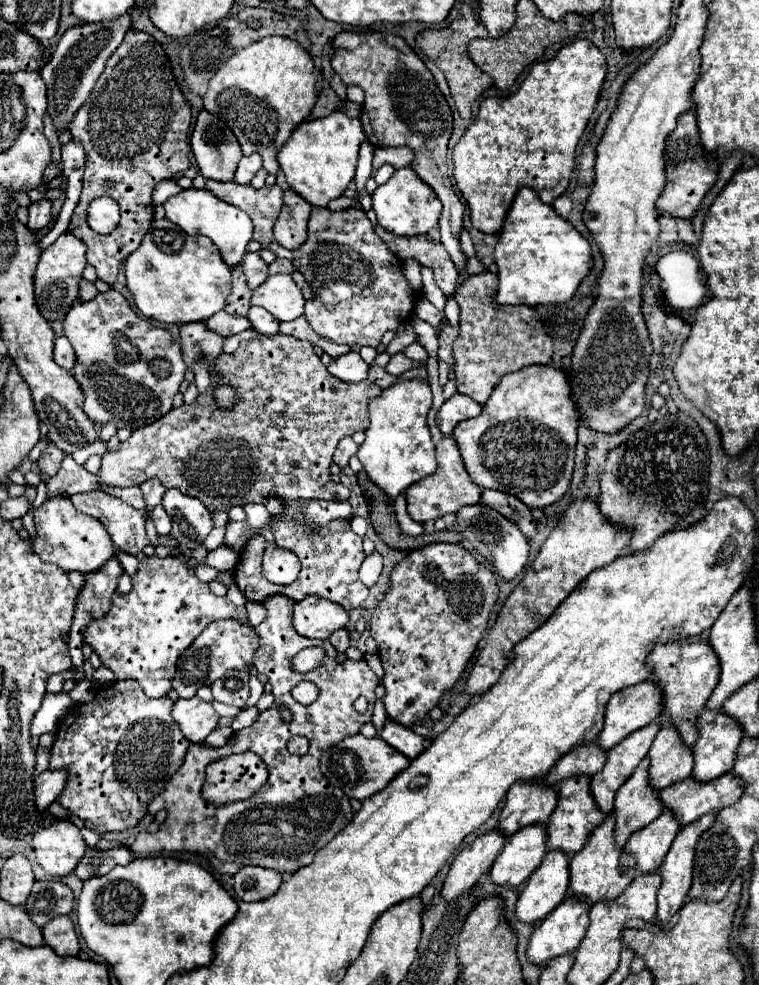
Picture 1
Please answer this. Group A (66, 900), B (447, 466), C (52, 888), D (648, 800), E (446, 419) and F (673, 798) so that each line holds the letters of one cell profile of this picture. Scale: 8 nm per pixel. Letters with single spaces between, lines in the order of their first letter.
A C
B
D
E
F

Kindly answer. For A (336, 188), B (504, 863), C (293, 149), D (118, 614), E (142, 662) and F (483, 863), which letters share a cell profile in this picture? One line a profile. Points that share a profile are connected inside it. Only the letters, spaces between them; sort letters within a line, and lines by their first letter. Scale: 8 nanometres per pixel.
A C
B
D E
F

